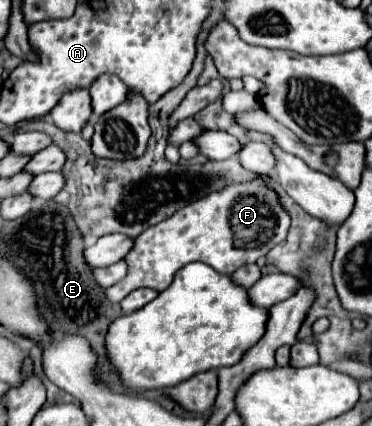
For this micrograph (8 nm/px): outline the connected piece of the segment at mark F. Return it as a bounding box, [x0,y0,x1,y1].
[107,180,289,302]

